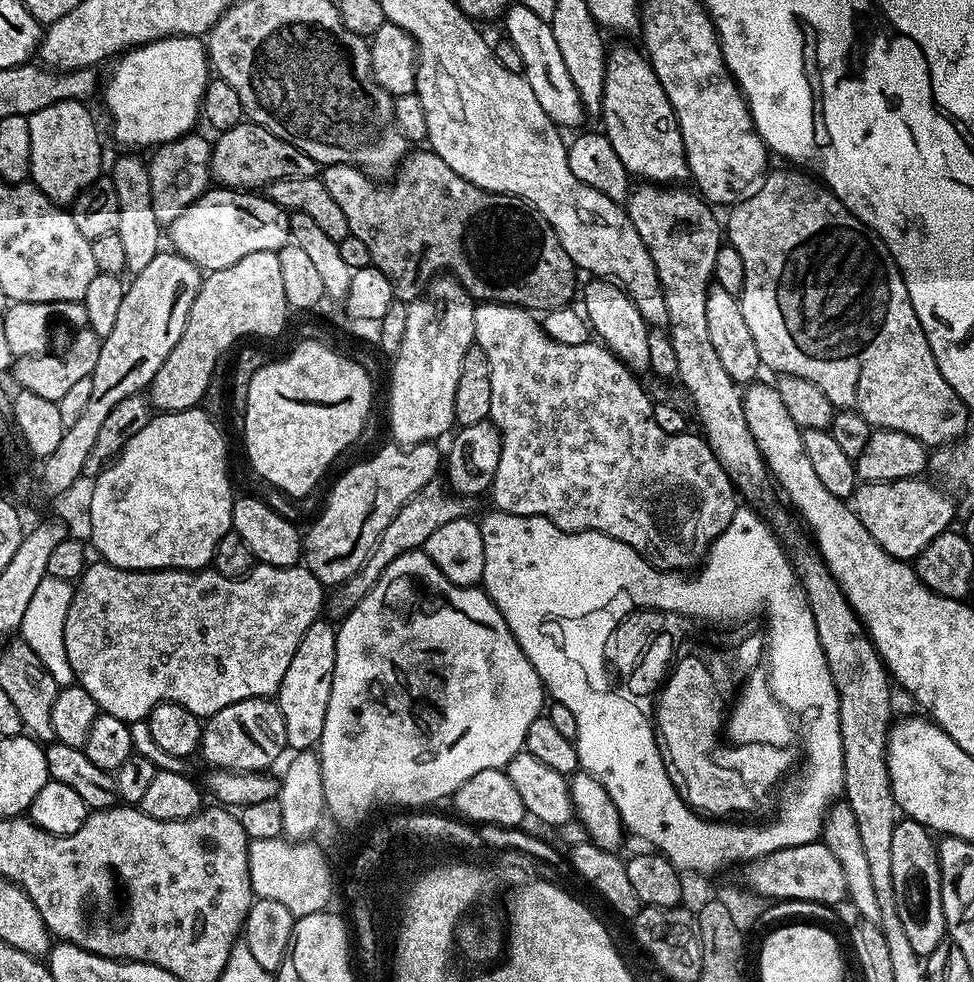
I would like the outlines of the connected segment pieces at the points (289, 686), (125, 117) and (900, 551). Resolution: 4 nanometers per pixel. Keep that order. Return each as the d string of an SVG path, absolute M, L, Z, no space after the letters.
M315 620L310 630L306 630L302 642L298 642L298 650L294 650L294 658L290 658L290 667L282 678L280 691L274 697L282 710L282 718L286 722L286 742L293 753L315 749L322 738L322 726L326 726L326 706L330 706L330 686L334 682L336 661L336 628L328 625L326 620Z
M168 36L162 39L152 40L148 44L143 44L137 48L129 49L113 63L113 66L114 68L104 90L104 100L112 116L112 122L114 124L112 130L114 132L114 136L122 145L132 146L134 148L131 149L134 150L140 150L136 148L144 148L146 146L154 148L161 144L167 144L170 141L177 140L177 138L187 135L193 129L191 127L193 126L195 120L199 119L200 104L203 100L205 86L208 85L210 79L210 61L207 56L207 47L199 37Z
M919 477L882 483L863 481L857 485L852 506L867 532L887 553L903 560L914 560L926 545L953 527L952 519L958 513L953 497L951 500L939 488L941 485L936 484Z

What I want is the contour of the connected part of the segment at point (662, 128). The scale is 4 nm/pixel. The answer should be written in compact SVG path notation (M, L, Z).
M616 44L607 49L606 82L599 110L599 115L604 116L602 131L629 174L640 176L636 178L644 182L672 186L689 179L682 130L647 55L637 45L636 48L632 44Z

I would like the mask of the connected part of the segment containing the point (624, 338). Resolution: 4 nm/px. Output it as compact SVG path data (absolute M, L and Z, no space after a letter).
M592 278L589 281L589 284L585 288L583 285L582 288L582 300L584 296L582 312L589 328L598 337L599 343L603 344L609 352L613 352L626 367L632 369L633 373L647 373L650 362L648 321L642 318L638 306L634 306L628 293L619 284L607 278Z

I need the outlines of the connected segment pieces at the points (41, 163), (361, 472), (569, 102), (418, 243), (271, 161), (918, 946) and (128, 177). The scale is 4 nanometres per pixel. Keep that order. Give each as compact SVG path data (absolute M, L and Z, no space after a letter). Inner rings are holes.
M79 100L54 102L33 116L30 122L30 180L55 204L71 205L76 195L100 175L100 136L87 103Z
M388 442L385 448L380 448L369 460L356 464L336 485L328 496L328 505L324 513L312 524L312 529L303 537L304 555L303 567L318 578L318 582L325 586L339 586L346 583L361 566L368 561L381 534L390 526L390 522L398 514L398 510L411 496L417 496L427 484L437 479L436 471L442 468L442 452L436 449L435 443L413 444L401 446L395 442Z
M509 3L507 12L502 17L502 23L506 31L506 39L514 42L522 53L524 63L523 76L530 82L530 90L534 90L534 98L542 105L546 113L556 127L561 130L567 128L579 129L580 123L586 119L586 113L582 106L582 98L578 98L578 90L574 90L574 82L570 79L570 73L566 65L562 63L562 54L558 50L554 39L554 30L547 19L544 20L532 8L524 4Z
M425 150L425 152L409 151L400 167L396 169L394 179L391 181L393 184L389 188L384 185L387 183L377 182L367 172L357 168L354 164L329 164L323 169L323 172L322 179L326 190L330 190L330 198L334 198L334 202L338 202L338 206L342 206L342 214L346 214L349 233L359 238L360 241L366 242L366 250L370 250L370 258L372 259L371 267L382 270L382 274L386 274L386 278L392 287L392 295L397 301L409 302L418 299L423 295L428 285L432 283L434 274L451 274L476 302L515 304L517 308L535 310L540 314L548 313L554 308L569 307L575 296L577 299L576 275L578 275L578 269L573 264L570 254L566 254L566 250L562 250L562 242L558 242L558 234L554 234L550 222L546 222L546 218L542 218L542 214L535 208L531 208L521 196L508 196L505 192L487 192L478 186L474 186L466 178L454 174L454 170L450 170L450 166L446 166L446 162L442 162L442 158L438 158L436 152L431 150Z
M241 122L219 133L215 139L210 176L221 188L260 190L279 180L310 180L317 175L318 165L314 158L310 158L310 154L298 150L298 146L278 138L278 134L270 134L270 130L257 124Z
M904 818L894 826L894 843L890 849L894 861L894 898L898 898L898 918L902 918L902 927L906 930L906 938L910 938L910 946L914 946L914 950L922 958L927 958L946 938L940 889L940 863L936 853L938 844L932 839L933 833L924 825Z
M130 155L134 156L118 157L117 160L114 161L112 164L112 169L110 169L110 175L112 177L112 181L114 182L114 190L118 190L118 230L116 231L116 233L118 234L118 238L122 238L122 247L124 250L124 256L126 258L125 269L127 269L129 273L135 274L141 272L141 270L143 270L143 268L145 268L145 266L147 266L149 262L152 261L152 259L154 259L155 256L162 251L162 244L160 244L160 236L162 240L162 226L158 222L158 218L154 218L154 202L150 198L150 174L148 173L148 165L143 159L140 161L139 158L136 157L139 155Z

